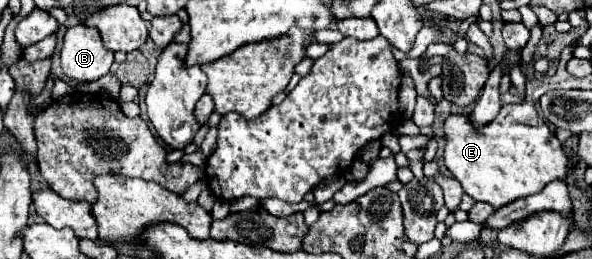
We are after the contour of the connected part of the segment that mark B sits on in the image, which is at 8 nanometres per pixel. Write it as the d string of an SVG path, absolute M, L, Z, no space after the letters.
M76 24L68 28L60 54L62 70L68 78L90 82L106 76L114 62L114 52L102 46L98 30Z

